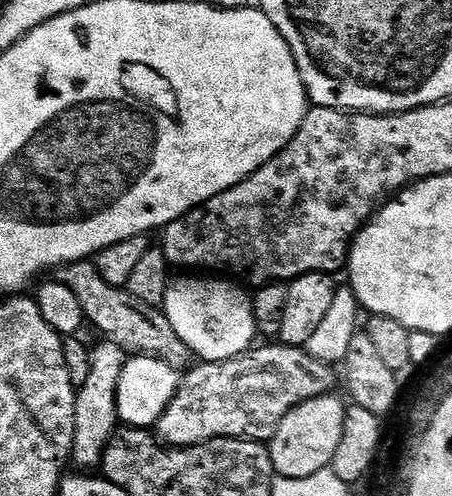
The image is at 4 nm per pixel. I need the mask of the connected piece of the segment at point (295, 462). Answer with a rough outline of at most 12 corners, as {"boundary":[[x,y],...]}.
{"boundary":[[301,402],[269,442],[279,478],[331,467],[348,405]]}

